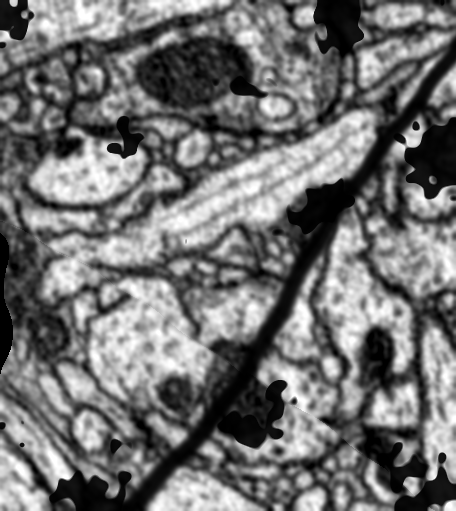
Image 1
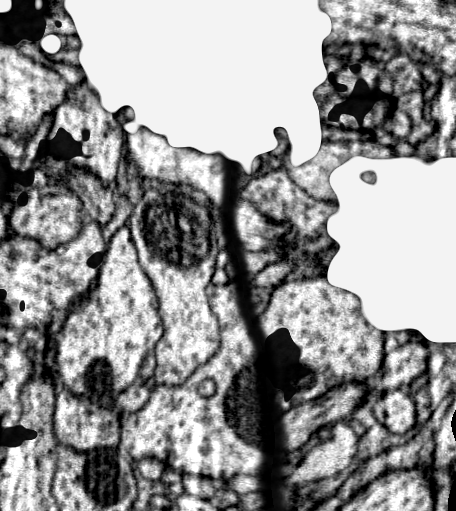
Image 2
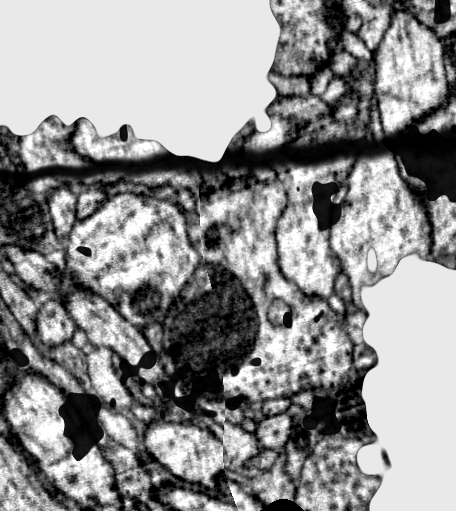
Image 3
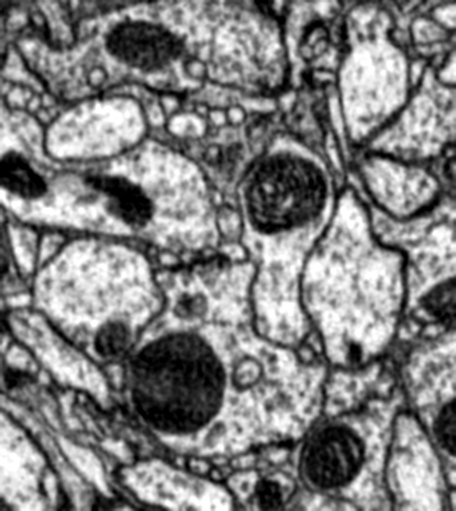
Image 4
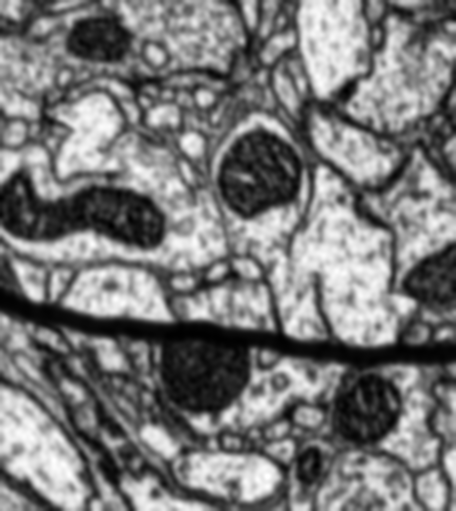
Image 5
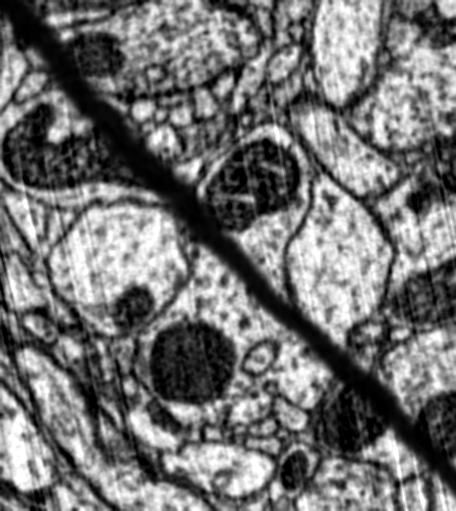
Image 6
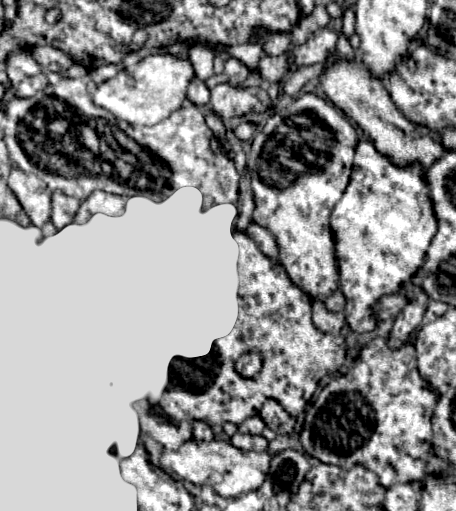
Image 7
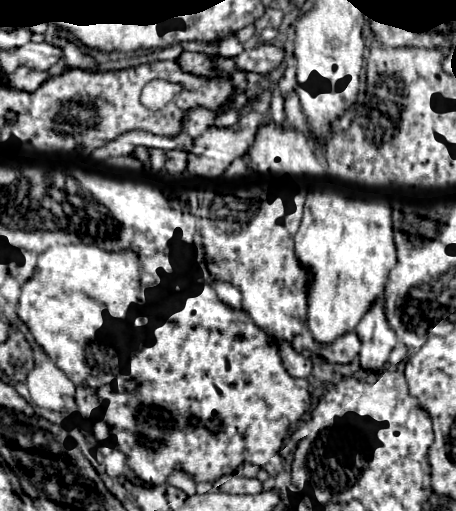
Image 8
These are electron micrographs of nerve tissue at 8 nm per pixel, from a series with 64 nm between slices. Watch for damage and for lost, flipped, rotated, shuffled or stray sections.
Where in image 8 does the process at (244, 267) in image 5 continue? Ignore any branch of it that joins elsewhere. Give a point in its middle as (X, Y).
(229, 294)

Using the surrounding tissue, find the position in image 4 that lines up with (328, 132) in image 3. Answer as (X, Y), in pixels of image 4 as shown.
(295, 149)

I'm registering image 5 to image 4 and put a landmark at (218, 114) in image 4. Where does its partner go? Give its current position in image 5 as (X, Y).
(188, 103)

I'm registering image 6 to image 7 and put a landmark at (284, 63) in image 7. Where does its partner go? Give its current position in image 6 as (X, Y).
(237, 91)

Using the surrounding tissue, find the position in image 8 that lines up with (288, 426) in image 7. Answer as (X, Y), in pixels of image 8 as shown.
(284, 468)

